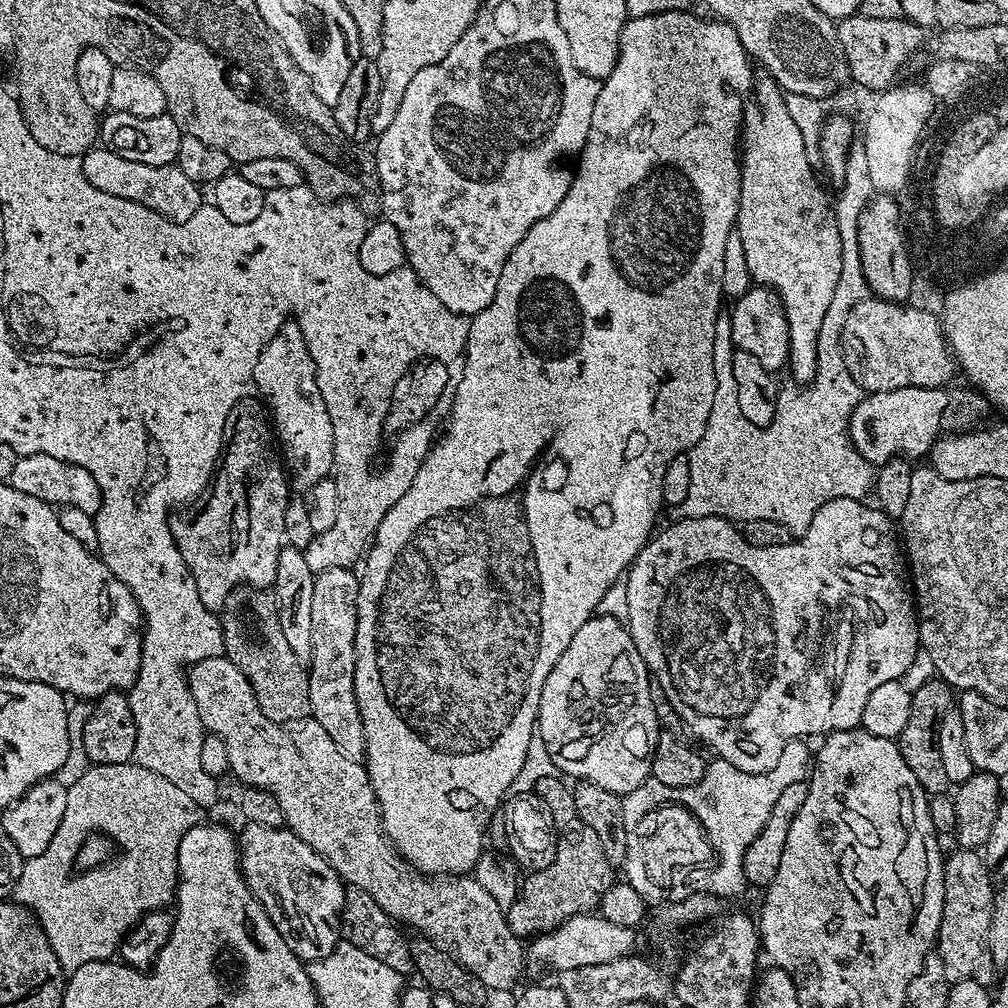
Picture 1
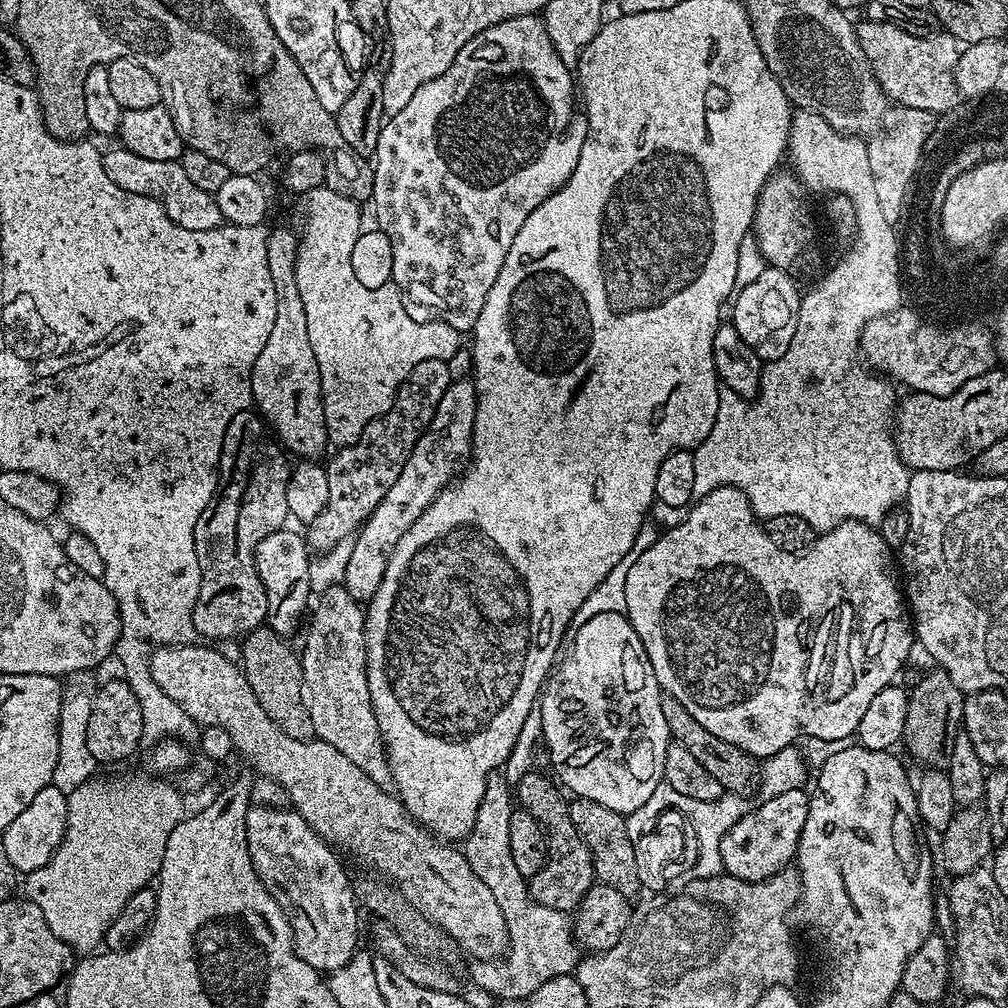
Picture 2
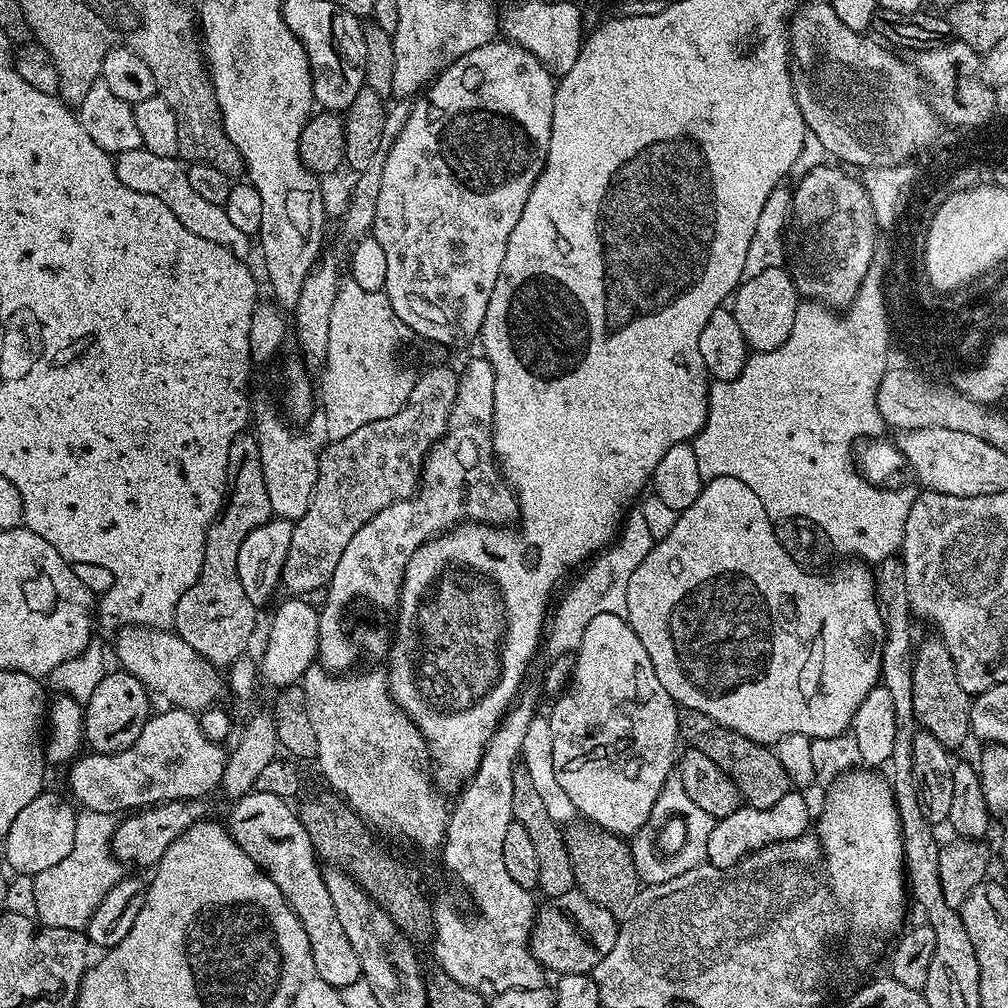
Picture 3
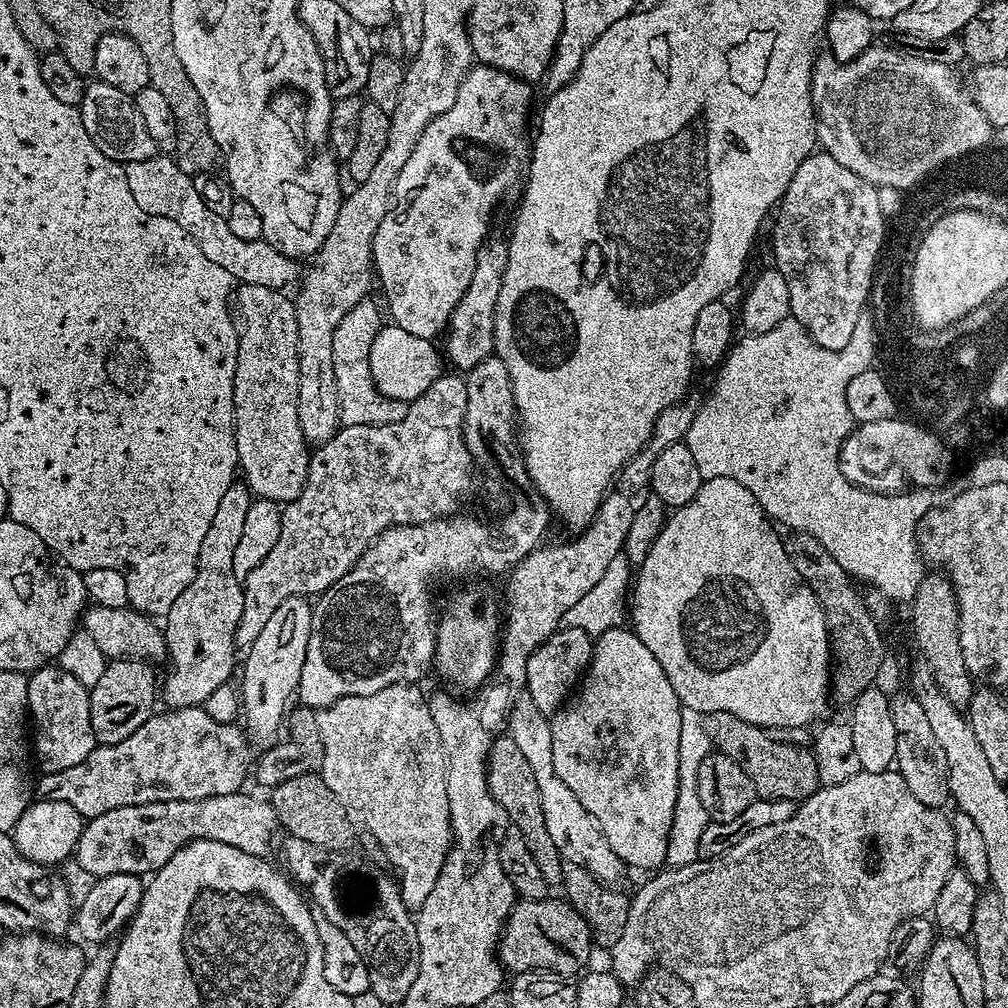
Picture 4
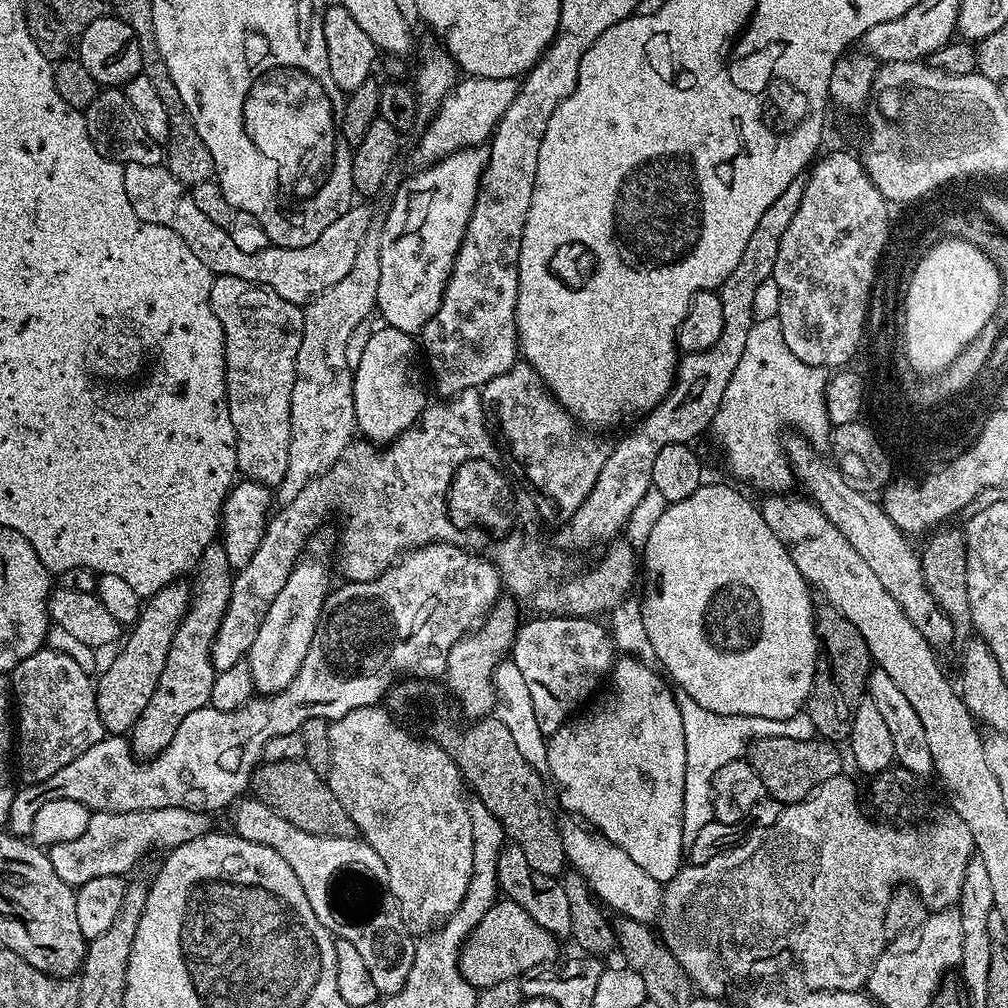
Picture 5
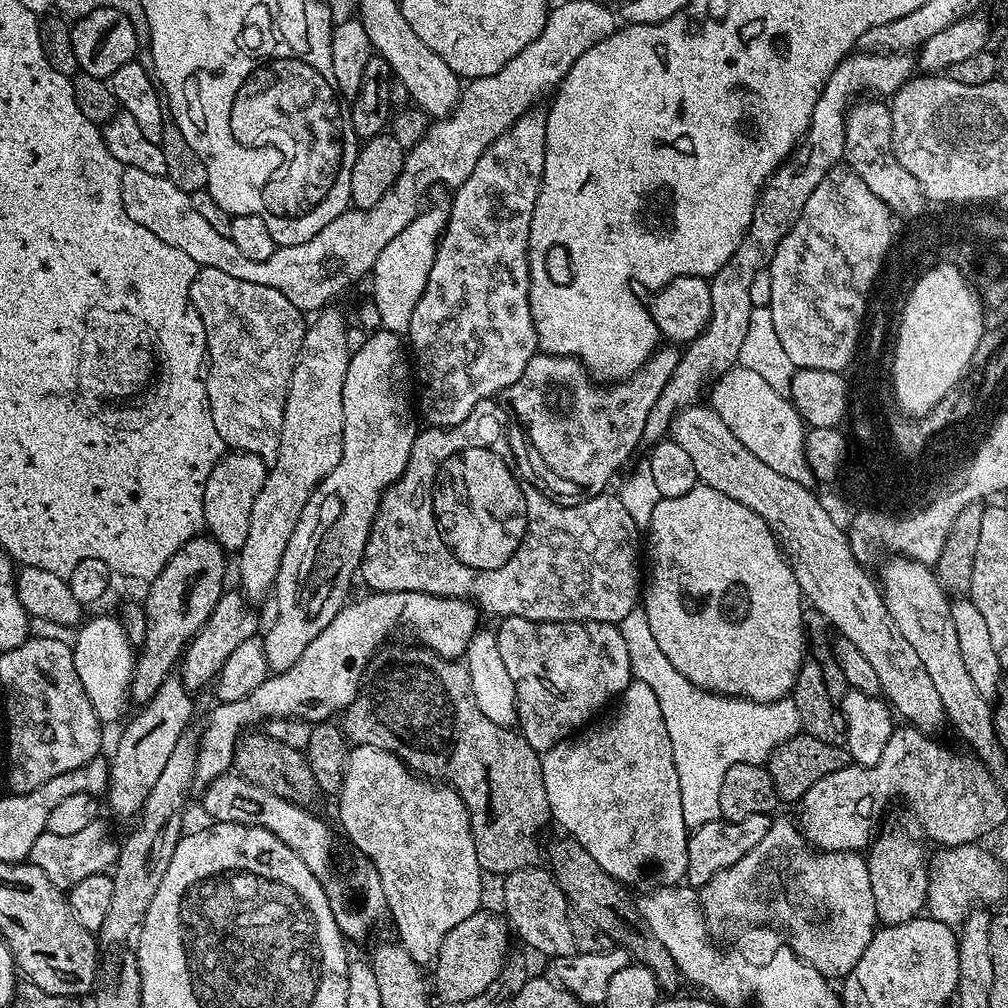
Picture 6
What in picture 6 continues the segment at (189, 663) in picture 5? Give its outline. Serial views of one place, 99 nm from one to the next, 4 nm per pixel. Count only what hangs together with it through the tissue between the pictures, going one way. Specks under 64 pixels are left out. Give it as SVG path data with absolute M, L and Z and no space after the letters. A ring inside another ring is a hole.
M166 679L162 686L158 686L154 698L150 698L137 711L140 713L125 726L116 744L116 753L110 756L108 766L106 804L108 800L114 815L135 817L143 809L154 782L158 782L171 751L178 744L178 738L189 729L187 726L192 718L192 696L193 693L185 687L182 679Z

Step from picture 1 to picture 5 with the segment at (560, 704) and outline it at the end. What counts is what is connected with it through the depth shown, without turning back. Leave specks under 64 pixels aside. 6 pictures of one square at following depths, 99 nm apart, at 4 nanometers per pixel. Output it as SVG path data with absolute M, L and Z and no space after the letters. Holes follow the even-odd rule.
M621 655L613 663L610 673L612 697L605 704L598 705L589 716L577 715L567 720L559 730L547 737L547 775L553 776L557 786L564 791L564 804L573 812L569 812L573 817L591 826L614 846L626 850L626 854L630 854L630 858L634 858L634 862L638 862L650 878L667 882L679 874L686 856L682 830L686 734L682 730L682 714L673 689L655 667L647 668L644 664L647 663L643 659Z

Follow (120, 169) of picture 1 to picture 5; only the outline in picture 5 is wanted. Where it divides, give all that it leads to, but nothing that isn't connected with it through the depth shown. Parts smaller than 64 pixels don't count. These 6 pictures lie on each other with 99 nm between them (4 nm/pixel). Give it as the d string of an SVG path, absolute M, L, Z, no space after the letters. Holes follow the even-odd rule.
M124 165L124 185L126 198L130 198L130 206L134 206L134 214L145 224L158 228L169 228L194 250L194 254L216 276L233 276L246 278L246 282L261 284L264 288L274 290L278 298L286 298L286 302L301 306L313 300L322 290L334 286L334 282L342 282L354 264L354 254L364 241L373 223L372 212L368 208L353 206L346 214L342 214L310 246L301 248L278 248L269 246L258 250L258 254L246 254L238 250L230 238L227 228L218 226L194 206L191 191L167 167L161 165L140 166Z

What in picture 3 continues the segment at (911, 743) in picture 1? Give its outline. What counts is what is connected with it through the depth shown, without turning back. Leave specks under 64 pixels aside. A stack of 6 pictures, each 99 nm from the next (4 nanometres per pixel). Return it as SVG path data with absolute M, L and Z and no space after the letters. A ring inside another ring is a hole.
M939 638L924 640L915 645L912 662L914 678L914 714L916 723L925 732L929 732L944 748L955 750L964 739L969 739L970 706L973 697L962 690L962 682L958 682L958 674L954 666L954 658L950 658L950 650L946 650L944 641Z

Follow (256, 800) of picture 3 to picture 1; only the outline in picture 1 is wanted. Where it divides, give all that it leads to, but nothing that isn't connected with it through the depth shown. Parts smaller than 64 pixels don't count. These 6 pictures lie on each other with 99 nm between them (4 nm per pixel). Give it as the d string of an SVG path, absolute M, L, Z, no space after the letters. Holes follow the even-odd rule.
M245 823L243 827L244 829L238 832L240 873L244 875L248 889L254 894L254 898L258 898L270 922L274 922L274 930L282 934L282 942L290 946L296 957L305 962L326 958L342 940L340 911L344 905L344 881L319 854L310 850L310 846L306 846L306 842L302 842L302 838L298 838L298 834L291 832L288 827L271 828L251 823Z

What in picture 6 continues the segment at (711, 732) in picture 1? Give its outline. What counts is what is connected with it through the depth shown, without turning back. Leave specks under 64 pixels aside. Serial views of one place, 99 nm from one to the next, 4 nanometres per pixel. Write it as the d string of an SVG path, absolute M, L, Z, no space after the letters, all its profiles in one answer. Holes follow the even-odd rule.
M698 486L679 498L661 498L654 508L652 520L646 527L646 560L652 563L652 577L647 577L642 588L642 607L646 614L646 622L650 622L650 631L654 633L654 642L662 649L662 654L670 658L674 670L678 674L686 674L694 686L704 688L708 692L718 692L721 696L743 696L745 700L754 702L770 702L783 700L791 693L796 684L796 676L800 665L806 660L806 633L804 631L805 601L800 594L800 587L792 573L792 565L788 563L776 536L769 532L766 522L754 514L742 502L734 502L734 498L726 498L726 494L718 494L718 490Z

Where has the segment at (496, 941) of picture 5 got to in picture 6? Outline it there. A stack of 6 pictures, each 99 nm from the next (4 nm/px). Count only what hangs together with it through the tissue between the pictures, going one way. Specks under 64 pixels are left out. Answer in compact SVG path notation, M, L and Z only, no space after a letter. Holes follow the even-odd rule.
M481 910L470 914L466 922L458 922L446 938L442 938L440 948L436 952L432 976L436 979L436 992L452 1006L459 1006L470 998L482 994L509 959L508 936L510 928L503 915L495 916L492 912Z

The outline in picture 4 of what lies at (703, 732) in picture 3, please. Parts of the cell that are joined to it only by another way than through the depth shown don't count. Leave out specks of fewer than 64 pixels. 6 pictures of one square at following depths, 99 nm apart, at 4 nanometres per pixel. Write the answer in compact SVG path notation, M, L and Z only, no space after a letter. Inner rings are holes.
M711 713L708 720L715 726L715 749L726 754L745 770L754 783L759 799L802 802L820 786L815 756L809 747L777 740L767 729L743 722L734 714Z

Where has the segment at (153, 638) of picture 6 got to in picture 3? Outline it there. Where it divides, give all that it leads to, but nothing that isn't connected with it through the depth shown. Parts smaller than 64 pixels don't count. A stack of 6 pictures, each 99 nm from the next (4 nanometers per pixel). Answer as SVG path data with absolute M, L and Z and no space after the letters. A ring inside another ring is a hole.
M123 670L109 671L98 682L93 694L83 705L84 738L92 752L121 752L126 750L142 734L142 726L146 726L150 709L148 699L150 693L134 674Z

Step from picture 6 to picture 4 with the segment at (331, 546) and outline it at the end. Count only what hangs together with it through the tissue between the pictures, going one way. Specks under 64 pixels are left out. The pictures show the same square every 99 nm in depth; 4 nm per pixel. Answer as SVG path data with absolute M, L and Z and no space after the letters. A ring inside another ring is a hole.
M391 322L381 327L374 346L370 346L370 374L380 395L391 400L417 400L430 387L430 382L442 375L440 360L442 364L441 349L433 341L418 338L418 334L410 334ZM292 596L286 602L282 602L282 606L278 606L278 610L274 610L274 614L270 614L269 620L266 622L266 626L262 626L262 634L258 634L258 638L254 638L254 642L246 650L245 658L242 660L242 668L244 664L244 677L241 678L240 684L238 683L238 691L240 694L240 707L242 709L242 727L247 735L249 745L253 749L265 750L275 746L276 743L281 739L282 729L286 724L286 713L289 711L290 703L288 699L297 695L300 679L302 678L302 665L306 663L306 646L310 642L310 622L312 621L312 604L307 599Z

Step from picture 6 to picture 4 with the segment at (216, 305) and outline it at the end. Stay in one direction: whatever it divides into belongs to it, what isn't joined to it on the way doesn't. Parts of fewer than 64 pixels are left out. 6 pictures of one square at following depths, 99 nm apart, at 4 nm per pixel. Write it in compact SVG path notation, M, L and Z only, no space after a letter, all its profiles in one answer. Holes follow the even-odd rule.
M240 284L235 289L234 295L230 301L230 311L232 321L236 323L238 332L238 366L234 370L234 422L236 423L236 449L238 450L238 468L244 477L243 483L246 485L249 493L253 497L261 500L272 500L275 504L285 505L294 502L298 494L306 486L308 477L308 458L310 455L310 445L304 439L302 426L298 422L298 318L296 317L296 305L291 299L284 297L283 291L266 286L254 286L253 284Z

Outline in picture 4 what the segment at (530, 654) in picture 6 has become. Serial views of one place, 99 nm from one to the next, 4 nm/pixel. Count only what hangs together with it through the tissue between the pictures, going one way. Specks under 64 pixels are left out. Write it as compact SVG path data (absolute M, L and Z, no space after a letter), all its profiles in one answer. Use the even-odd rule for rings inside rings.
M561 627L546 642L539 644L526 666L527 699L532 700L534 706L538 706L538 710L545 714L559 712L588 671L593 647L593 637L588 636L586 630L566 627Z

